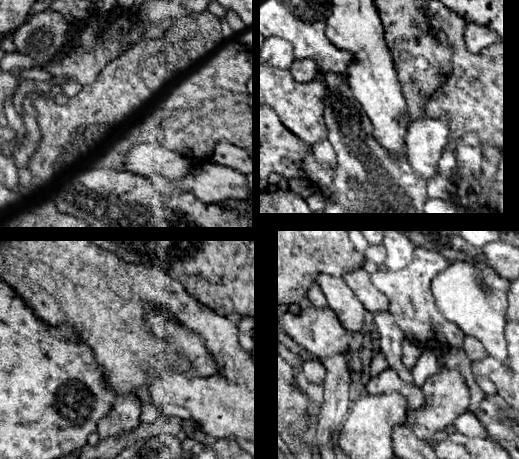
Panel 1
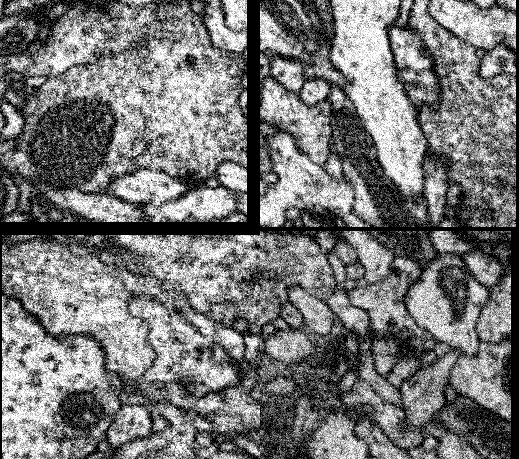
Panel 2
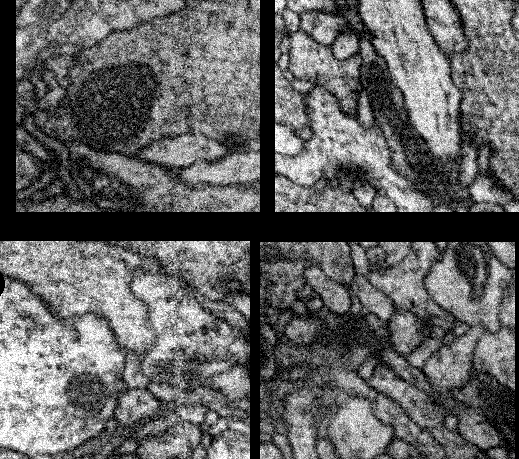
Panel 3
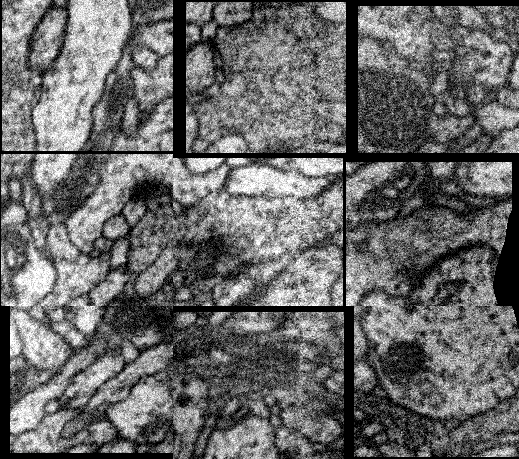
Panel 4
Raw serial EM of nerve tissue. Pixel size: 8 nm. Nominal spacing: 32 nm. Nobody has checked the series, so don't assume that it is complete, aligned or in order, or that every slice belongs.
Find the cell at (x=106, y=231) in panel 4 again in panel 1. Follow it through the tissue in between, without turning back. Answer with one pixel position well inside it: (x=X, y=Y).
(x=374, y=235)

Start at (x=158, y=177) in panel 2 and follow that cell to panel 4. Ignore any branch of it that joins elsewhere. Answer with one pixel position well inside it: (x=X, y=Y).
(x=311, y=163)

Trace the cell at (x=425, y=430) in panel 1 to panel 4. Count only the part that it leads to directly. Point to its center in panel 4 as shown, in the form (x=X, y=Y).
(x=40, y=346)

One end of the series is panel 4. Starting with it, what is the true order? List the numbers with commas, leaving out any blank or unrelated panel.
4, 3, 2, 1

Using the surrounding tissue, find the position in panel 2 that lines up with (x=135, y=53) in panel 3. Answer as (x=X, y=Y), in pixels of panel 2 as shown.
(x=95, y=87)

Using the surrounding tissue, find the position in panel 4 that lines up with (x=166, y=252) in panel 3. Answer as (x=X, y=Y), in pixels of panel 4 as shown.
(x=304, y=234)

